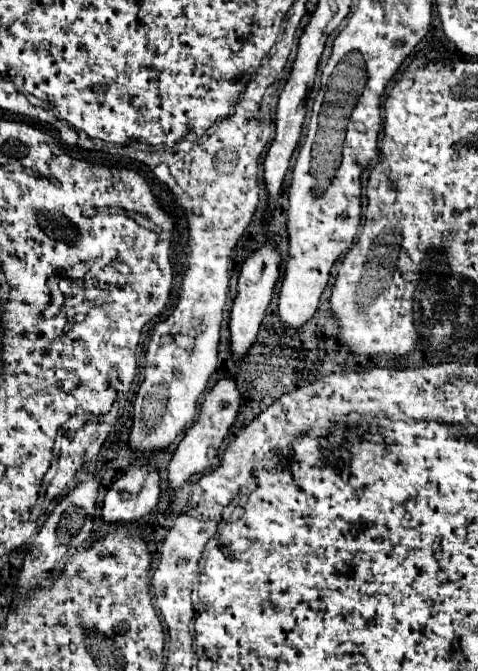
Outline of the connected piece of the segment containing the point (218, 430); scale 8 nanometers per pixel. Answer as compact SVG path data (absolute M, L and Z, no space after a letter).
M225 376L211 388L211 392L205 396L205 402L201 404L201 414L197 416L195 424L185 432L185 438L179 442L171 462L167 466L167 486L171 490L181 488L197 472L213 470L219 464L217 450L219 450L223 438L227 436L227 430L235 422L235 416L237 416L237 410L239 410L239 402L241 402L241 396L239 396L239 392L235 388L235 380L233 378Z

